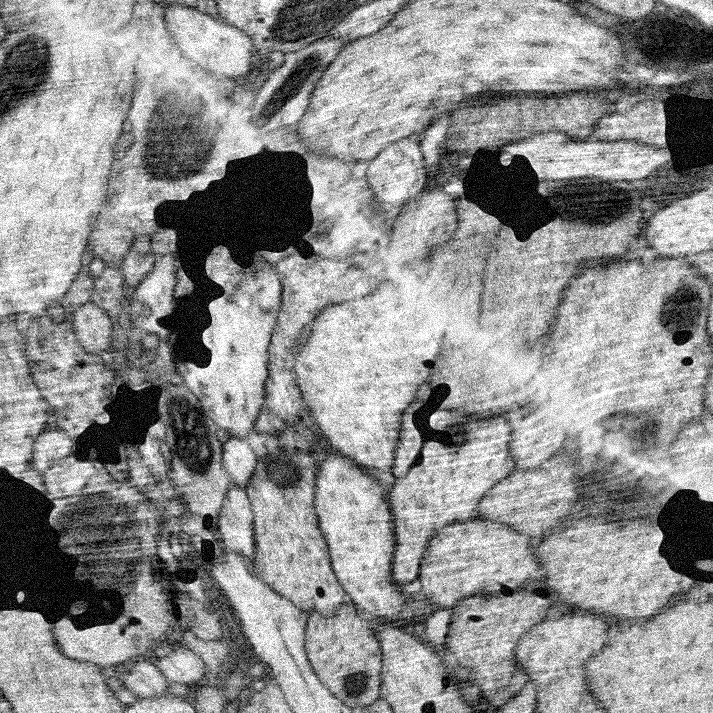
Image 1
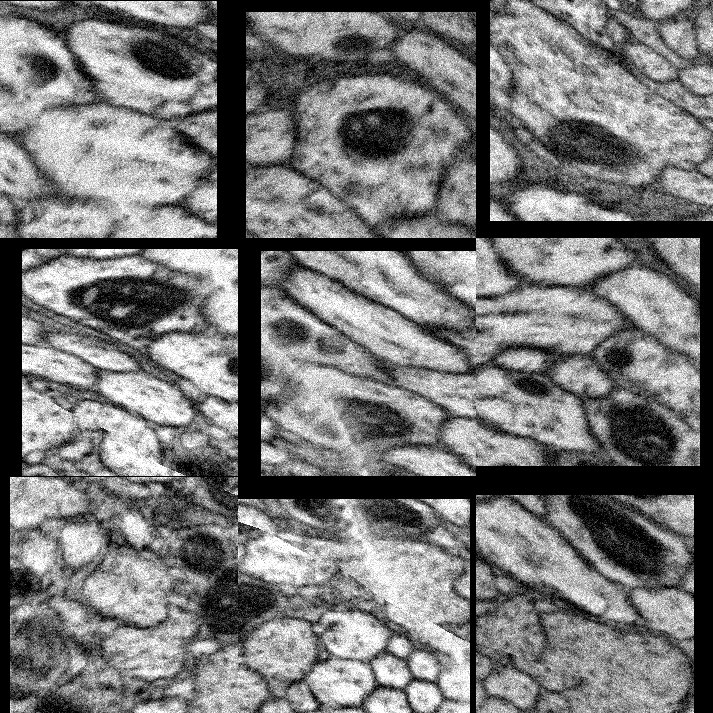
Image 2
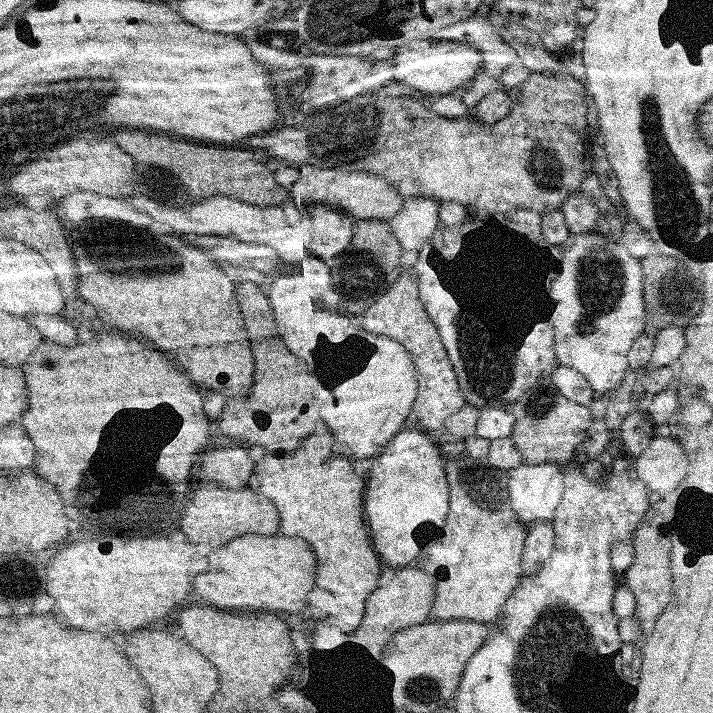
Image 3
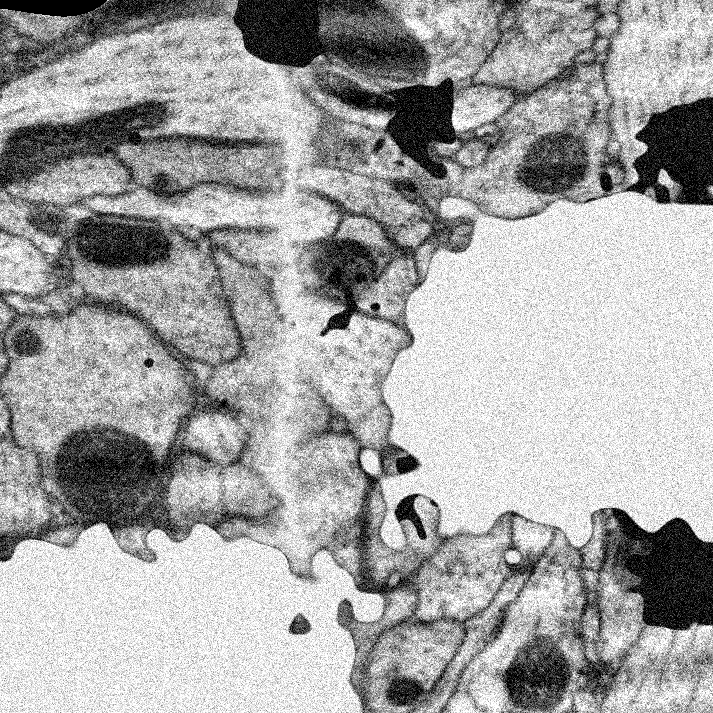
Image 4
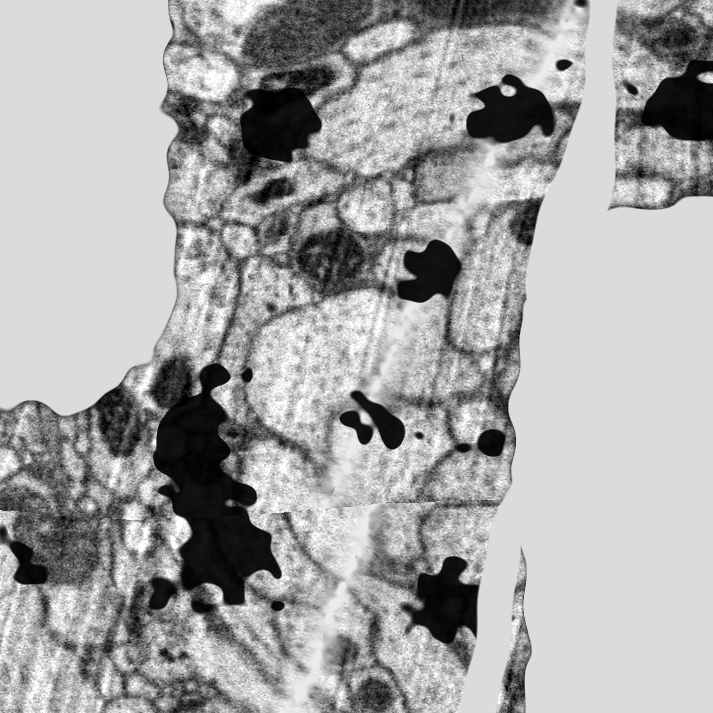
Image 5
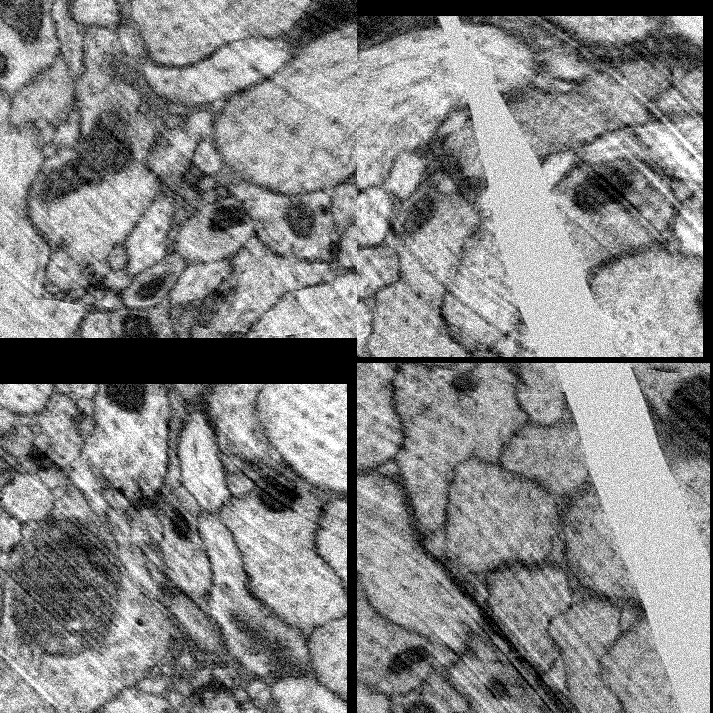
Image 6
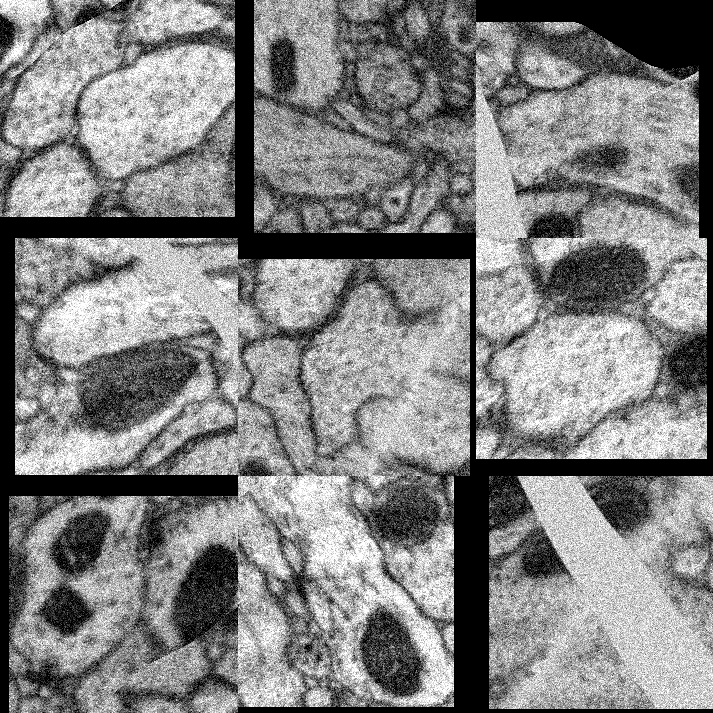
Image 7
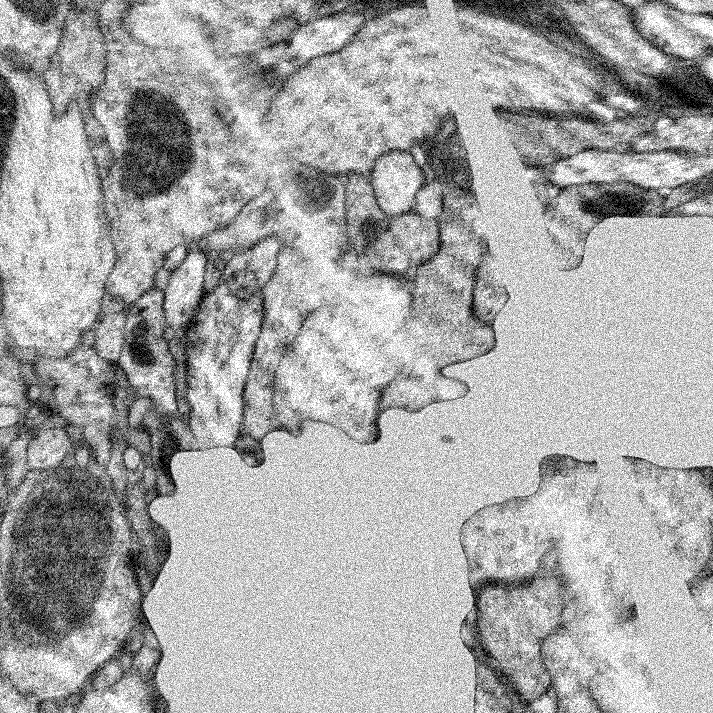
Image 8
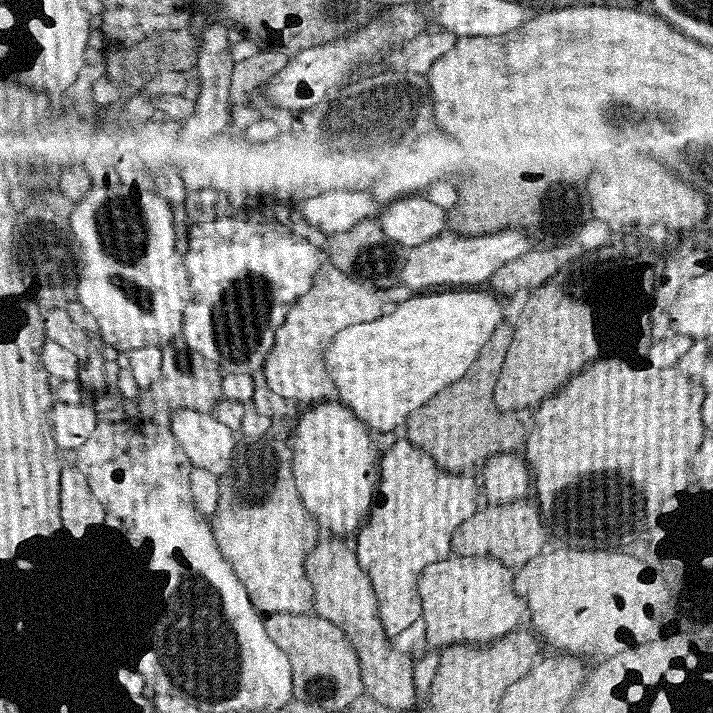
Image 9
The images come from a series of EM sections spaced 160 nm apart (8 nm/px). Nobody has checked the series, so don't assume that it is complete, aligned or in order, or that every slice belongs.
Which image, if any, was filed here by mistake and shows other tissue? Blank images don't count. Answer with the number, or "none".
2

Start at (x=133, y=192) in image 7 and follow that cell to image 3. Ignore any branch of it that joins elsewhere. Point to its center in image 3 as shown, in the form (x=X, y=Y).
(x=284, y=405)

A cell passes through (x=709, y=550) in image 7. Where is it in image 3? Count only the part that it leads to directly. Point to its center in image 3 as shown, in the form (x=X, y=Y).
(x=52, y=327)

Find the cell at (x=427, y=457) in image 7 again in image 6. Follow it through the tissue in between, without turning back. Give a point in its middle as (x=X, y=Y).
(x=496, y=513)

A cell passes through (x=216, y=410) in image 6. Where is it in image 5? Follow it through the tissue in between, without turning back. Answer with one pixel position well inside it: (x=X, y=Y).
(x=266, y=290)

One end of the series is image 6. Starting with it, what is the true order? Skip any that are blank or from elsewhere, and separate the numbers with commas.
6, 8, 1, 5, 4, 3, 9, 7

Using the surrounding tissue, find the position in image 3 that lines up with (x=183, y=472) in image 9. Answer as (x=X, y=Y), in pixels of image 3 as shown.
(x=561, y=502)

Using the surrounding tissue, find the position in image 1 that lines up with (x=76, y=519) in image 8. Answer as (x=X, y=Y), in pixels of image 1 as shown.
(x=107, y=535)

